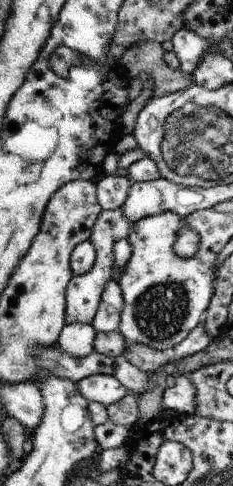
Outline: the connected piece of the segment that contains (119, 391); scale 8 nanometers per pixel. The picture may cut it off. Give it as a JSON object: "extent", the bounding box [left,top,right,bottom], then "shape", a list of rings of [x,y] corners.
{"extent":[76,375,128,407],"shape":[[[91,375],[82,378],[76,385],[86,401],[104,404],[104,407],[119,402],[128,393],[124,384],[113,375]]]}

